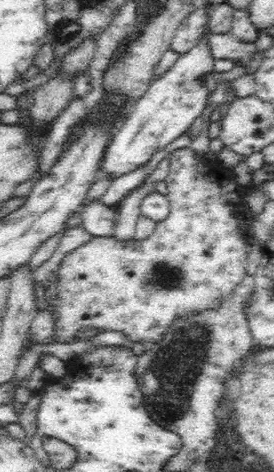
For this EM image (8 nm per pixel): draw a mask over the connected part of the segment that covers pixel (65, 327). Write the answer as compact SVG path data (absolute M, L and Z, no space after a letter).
M184 147L173 151L168 155L168 162L170 165L169 174L165 177L166 196L170 201L169 215L160 222L156 223L153 233L141 240L135 240L134 238L121 241L115 236L111 237L94 237L89 242L69 251L57 271L57 305L56 310L52 317L53 332L55 332L55 338L52 343L73 343L78 333L85 330L101 330L101 332L116 331L122 333L127 339L131 339L135 343L144 343L147 346L159 341L166 335L167 329L173 326L175 321L180 318L185 318L186 315L191 313L199 313L199 311L205 311L205 309L214 309L217 305L221 304L223 297L231 295L233 289L239 286L239 283L243 282L243 278L246 276L246 263L248 261L247 255L247 236L243 235L238 229L238 215L241 213L242 198L248 188L239 186L235 180L235 175L231 168L224 168L218 162L211 162L203 160L203 155L198 155L193 149Z

